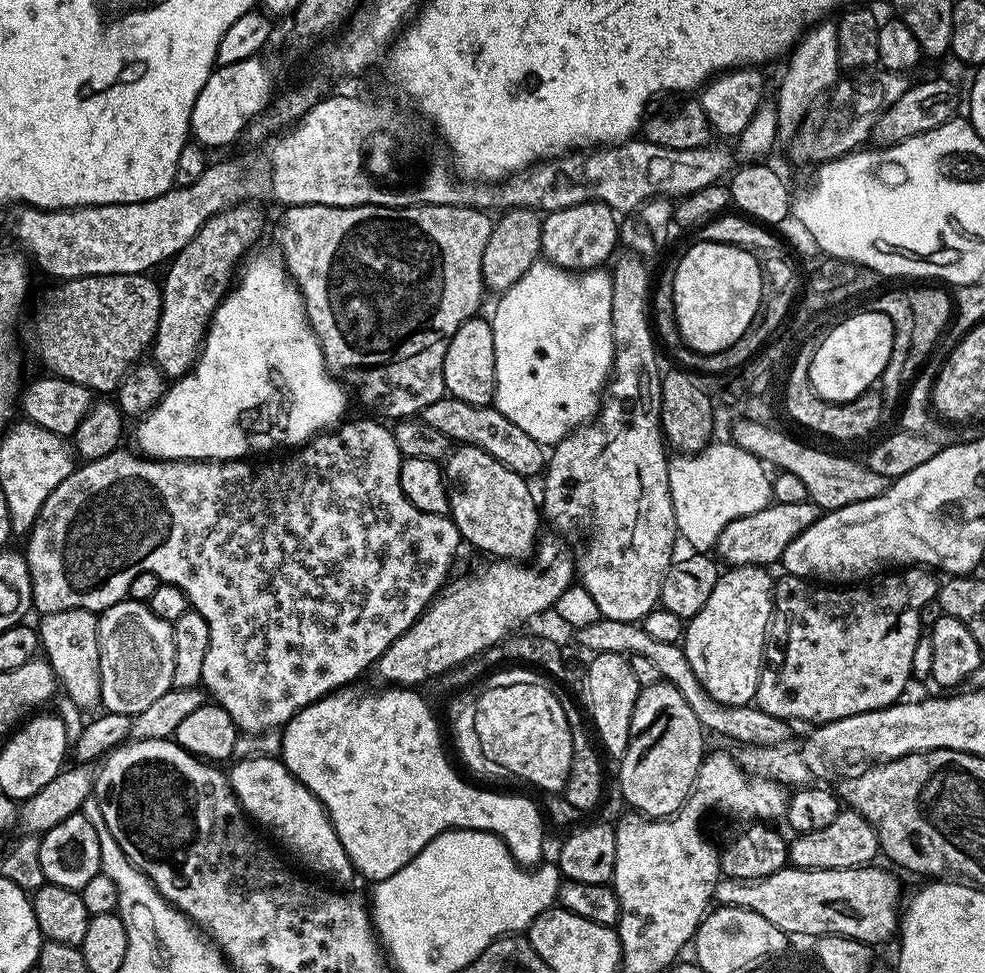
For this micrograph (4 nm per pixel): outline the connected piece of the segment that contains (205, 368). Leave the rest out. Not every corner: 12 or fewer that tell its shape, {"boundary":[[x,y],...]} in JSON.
{"boundary":[[253,251],[154,460],[292,450],[345,419],[296,281]]}

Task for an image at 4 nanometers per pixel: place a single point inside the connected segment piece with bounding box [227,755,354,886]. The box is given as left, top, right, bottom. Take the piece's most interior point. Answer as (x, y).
(263, 785)

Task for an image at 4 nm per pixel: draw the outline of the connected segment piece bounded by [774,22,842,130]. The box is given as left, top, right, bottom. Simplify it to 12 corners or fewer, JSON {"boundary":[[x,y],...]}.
{"boundary":[[835,23],[797,40],[774,93],[784,130],[841,79]]}

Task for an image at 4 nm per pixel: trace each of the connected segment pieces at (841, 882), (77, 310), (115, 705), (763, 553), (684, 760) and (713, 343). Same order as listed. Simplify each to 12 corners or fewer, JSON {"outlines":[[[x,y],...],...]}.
{"outlines":[[[785,866],[721,878],[720,906],[793,937],[897,935],[897,873]],[[151,275],[64,280],[28,320],[62,379],[112,394],[156,338]],[[99,613],[100,704],[134,717],[173,688],[172,624]],[[809,499],[732,518],[716,539],[728,566],[772,566],[814,526]],[[663,678],[635,699],[620,792],[648,819],[679,812],[705,729]],[[700,240],[676,264],[674,327],[721,352],[754,322],[751,252]]]}

